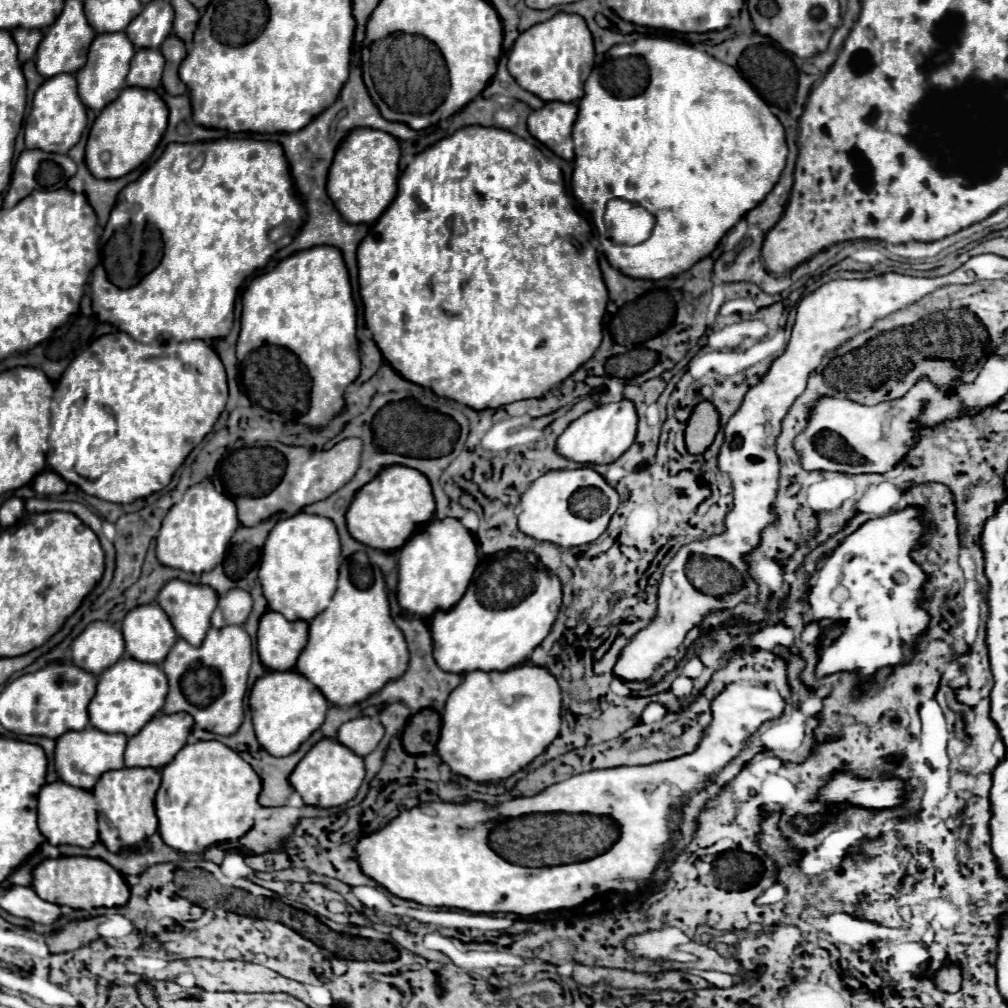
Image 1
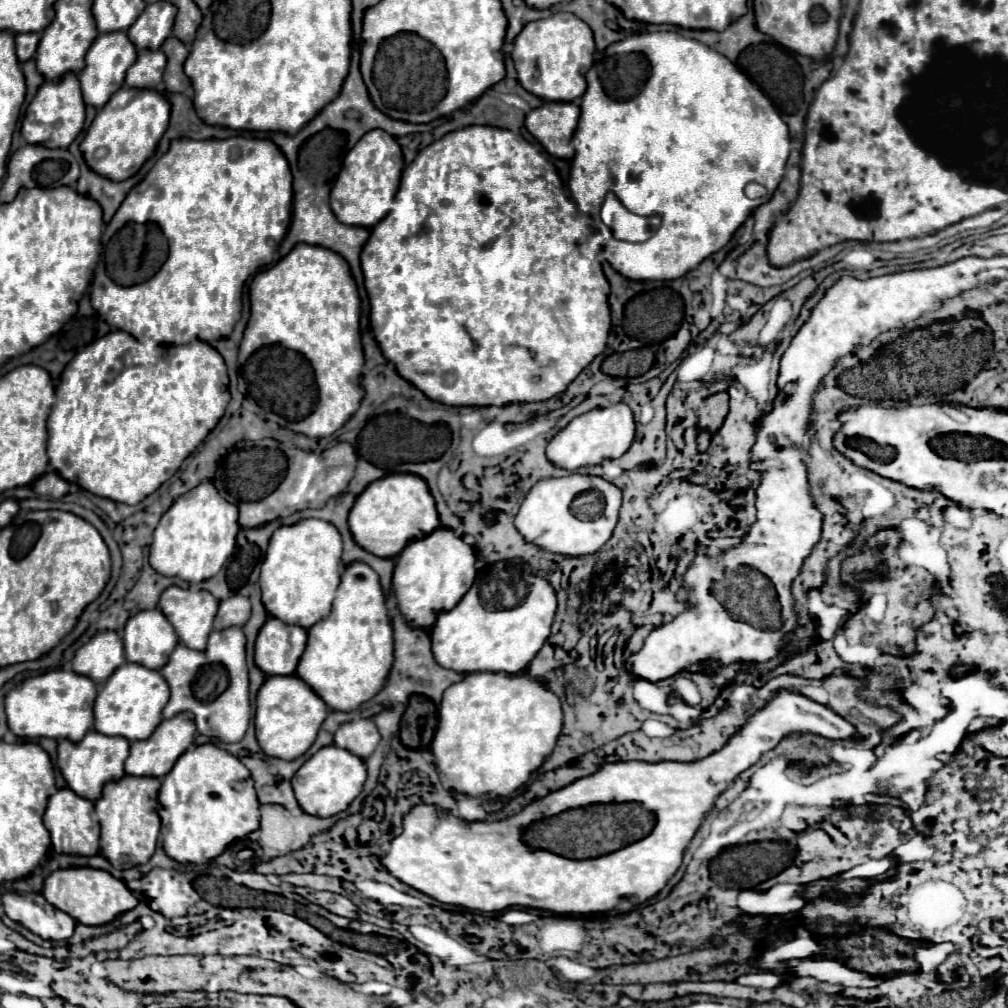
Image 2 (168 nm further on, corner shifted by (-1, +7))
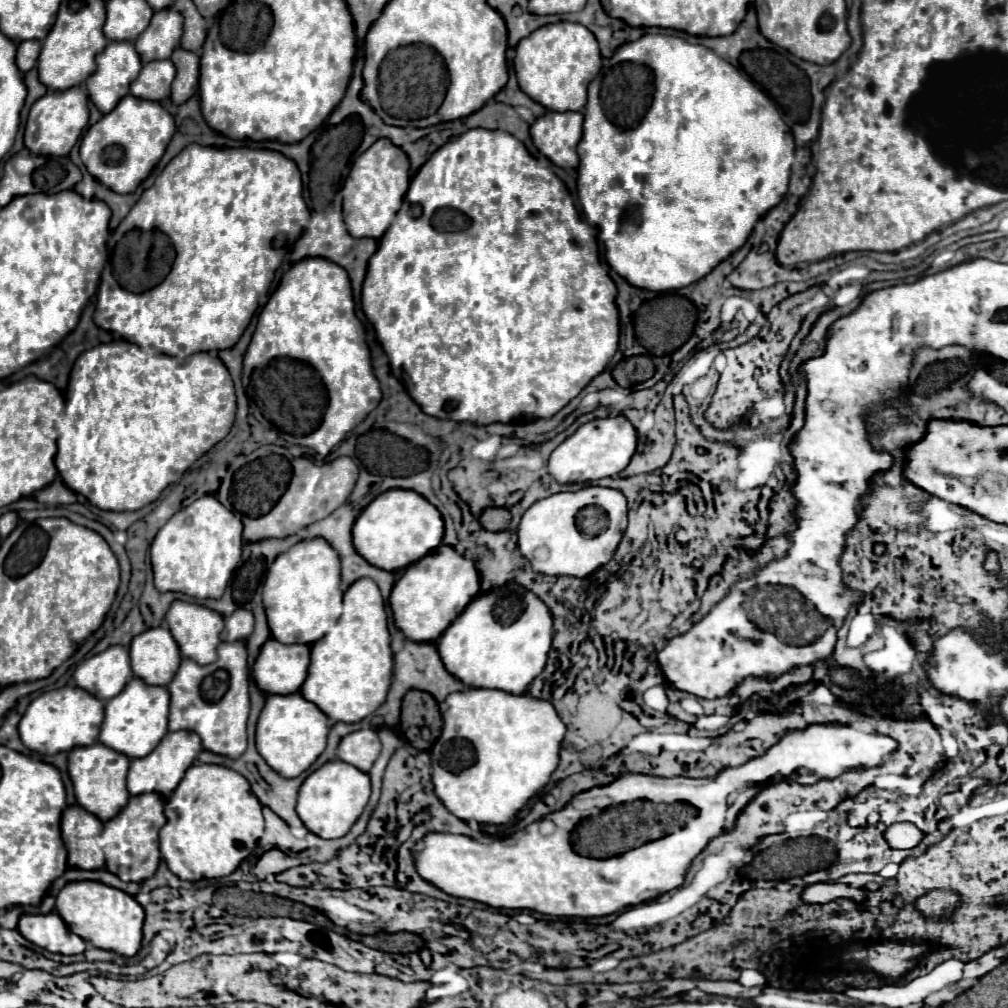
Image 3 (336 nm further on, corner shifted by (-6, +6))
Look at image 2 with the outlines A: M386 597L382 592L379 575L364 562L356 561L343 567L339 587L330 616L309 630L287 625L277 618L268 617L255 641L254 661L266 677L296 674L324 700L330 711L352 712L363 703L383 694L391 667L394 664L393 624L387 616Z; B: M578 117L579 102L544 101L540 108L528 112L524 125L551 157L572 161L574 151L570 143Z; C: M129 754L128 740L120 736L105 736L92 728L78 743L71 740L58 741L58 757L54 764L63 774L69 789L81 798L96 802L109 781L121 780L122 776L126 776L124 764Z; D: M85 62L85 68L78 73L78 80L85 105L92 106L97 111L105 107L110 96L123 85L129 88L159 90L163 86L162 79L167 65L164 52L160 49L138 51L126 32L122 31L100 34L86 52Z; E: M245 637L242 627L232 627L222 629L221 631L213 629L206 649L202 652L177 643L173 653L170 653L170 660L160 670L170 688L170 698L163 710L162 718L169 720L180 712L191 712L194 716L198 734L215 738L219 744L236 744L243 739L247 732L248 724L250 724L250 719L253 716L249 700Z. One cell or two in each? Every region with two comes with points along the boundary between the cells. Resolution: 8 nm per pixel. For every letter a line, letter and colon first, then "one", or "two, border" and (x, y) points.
A: two, border (306, 631), (305, 647), (296, 665), (295, 673)
B: one
C: one
D: two, border (138, 51), (132, 65), (125, 73), (124, 84)
E: one

